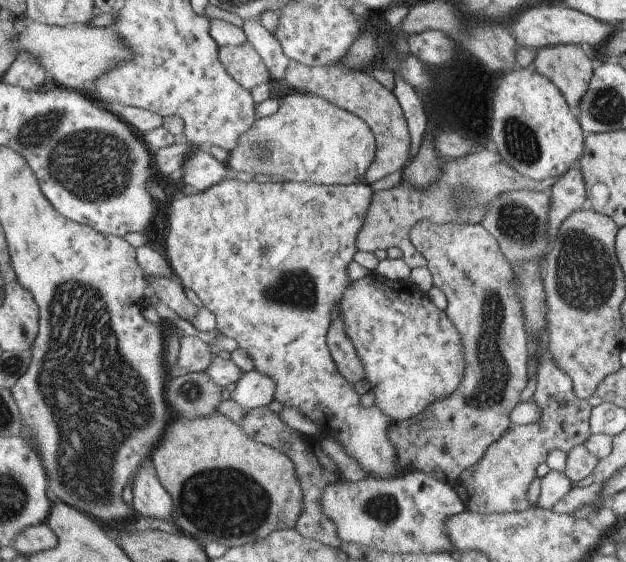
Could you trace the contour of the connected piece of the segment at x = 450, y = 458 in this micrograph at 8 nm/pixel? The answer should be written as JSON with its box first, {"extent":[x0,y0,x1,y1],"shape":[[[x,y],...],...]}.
{"extent":[388,218,530,485],"shape":[[[429,218],[420,221],[410,233],[412,243],[416,245],[416,249],[420,251],[426,261],[428,261],[428,268],[434,277],[435,286],[438,287],[444,295],[447,297],[447,315],[454,321],[454,325],[457,326],[458,333],[462,335],[462,347],[465,350],[466,357],[466,374],[462,379],[461,388],[457,392],[452,393],[450,397],[446,399],[440,399],[440,401],[434,401],[432,405],[428,405],[427,409],[420,413],[418,417],[412,417],[412,419],[395,422],[388,427],[388,439],[394,445],[396,451],[401,452],[400,465],[398,469],[402,469],[403,473],[413,472],[414,470],[421,470],[422,472],[432,474],[433,477],[440,478],[445,483],[454,485],[470,468],[477,465],[484,459],[486,453],[489,452],[490,447],[494,443],[498,443],[509,432],[509,429],[513,427],[510,423],[510,413],[517,408],[520,403],[520,397],[522,397],[522,391],[526,389],[528,380],[530,379],[529,365],[530,365],[530,339],[529,330],[526,327],[525,319],[525,306],[522,301],[522,295],[518,293],[518,279],[514,277],[514,271],[516,268],[508,260],[508,257],[501,251],[501,246],[498,244],[494,235],[486,230],[486,227],[482,223],[470,224],[467,222],[461,223],[445,223],[443,219]]]}

